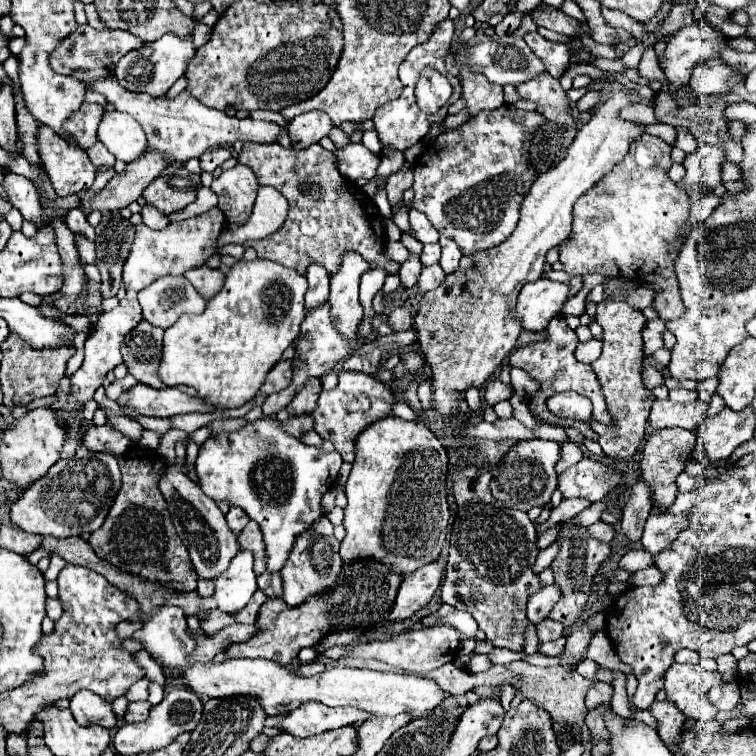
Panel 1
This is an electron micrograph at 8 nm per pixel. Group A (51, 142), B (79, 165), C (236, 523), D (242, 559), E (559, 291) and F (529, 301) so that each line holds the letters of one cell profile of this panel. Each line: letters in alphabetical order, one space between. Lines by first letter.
A B
C
D
E F

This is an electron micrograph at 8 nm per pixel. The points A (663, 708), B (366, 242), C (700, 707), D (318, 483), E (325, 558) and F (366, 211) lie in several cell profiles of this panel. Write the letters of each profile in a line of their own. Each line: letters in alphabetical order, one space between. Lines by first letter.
A
B F
C
D
E

